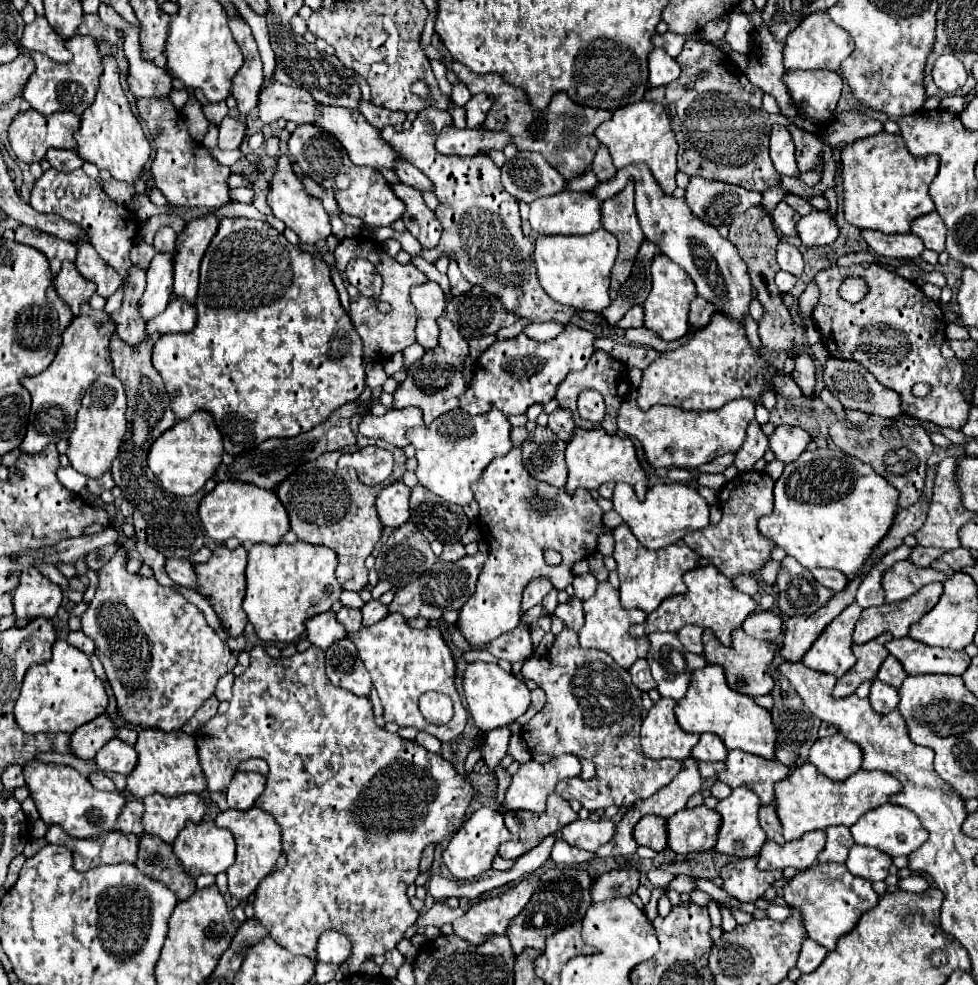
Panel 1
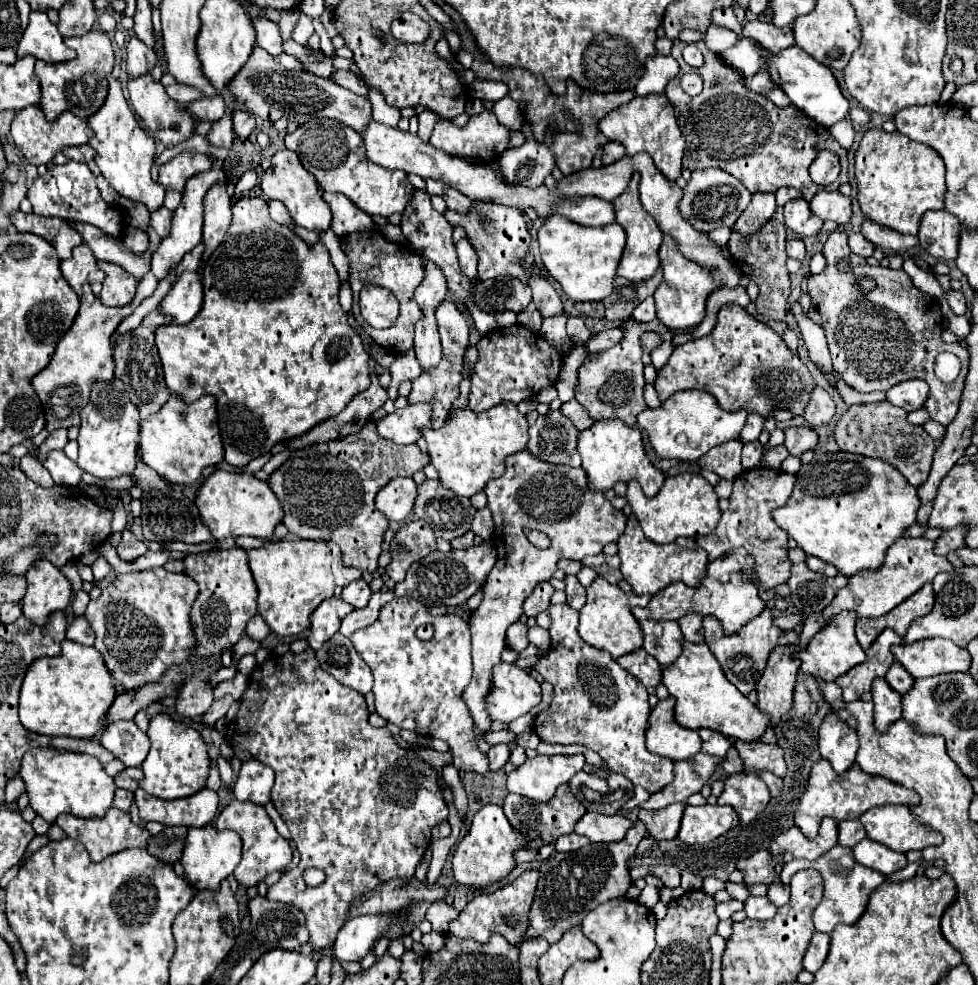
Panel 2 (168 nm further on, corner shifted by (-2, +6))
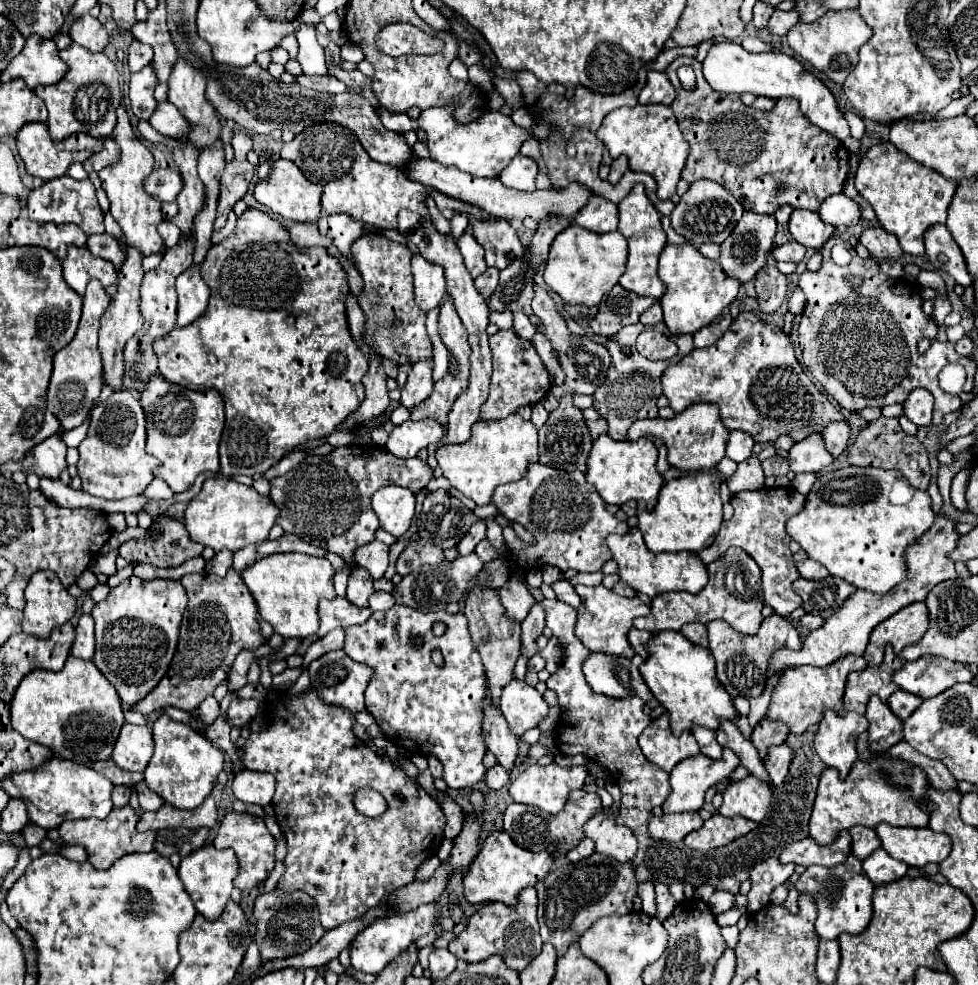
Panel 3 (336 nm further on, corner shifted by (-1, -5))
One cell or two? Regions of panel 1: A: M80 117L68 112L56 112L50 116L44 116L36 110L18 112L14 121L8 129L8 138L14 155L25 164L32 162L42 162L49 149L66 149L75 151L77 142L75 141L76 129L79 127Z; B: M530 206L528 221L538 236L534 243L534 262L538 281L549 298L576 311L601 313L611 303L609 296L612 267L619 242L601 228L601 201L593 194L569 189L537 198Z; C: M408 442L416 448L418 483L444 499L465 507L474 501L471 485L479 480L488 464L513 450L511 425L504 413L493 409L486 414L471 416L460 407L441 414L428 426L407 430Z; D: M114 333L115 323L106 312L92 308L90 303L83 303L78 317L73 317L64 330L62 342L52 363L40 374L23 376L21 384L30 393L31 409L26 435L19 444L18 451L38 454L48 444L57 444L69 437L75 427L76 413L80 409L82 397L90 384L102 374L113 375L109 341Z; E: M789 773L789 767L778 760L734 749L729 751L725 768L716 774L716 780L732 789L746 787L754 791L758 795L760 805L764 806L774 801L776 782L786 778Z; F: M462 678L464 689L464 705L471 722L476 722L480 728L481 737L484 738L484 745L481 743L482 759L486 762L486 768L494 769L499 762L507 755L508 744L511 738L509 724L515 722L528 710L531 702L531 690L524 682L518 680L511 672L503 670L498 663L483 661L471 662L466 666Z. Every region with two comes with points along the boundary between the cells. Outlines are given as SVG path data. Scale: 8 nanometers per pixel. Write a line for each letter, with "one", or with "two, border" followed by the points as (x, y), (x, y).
A: one
B: two, border (600, 228), (583, 235), (538, 235)
C: one
D: one
E: one
F: two, border (508, 725), (502, 725), (481, 734)

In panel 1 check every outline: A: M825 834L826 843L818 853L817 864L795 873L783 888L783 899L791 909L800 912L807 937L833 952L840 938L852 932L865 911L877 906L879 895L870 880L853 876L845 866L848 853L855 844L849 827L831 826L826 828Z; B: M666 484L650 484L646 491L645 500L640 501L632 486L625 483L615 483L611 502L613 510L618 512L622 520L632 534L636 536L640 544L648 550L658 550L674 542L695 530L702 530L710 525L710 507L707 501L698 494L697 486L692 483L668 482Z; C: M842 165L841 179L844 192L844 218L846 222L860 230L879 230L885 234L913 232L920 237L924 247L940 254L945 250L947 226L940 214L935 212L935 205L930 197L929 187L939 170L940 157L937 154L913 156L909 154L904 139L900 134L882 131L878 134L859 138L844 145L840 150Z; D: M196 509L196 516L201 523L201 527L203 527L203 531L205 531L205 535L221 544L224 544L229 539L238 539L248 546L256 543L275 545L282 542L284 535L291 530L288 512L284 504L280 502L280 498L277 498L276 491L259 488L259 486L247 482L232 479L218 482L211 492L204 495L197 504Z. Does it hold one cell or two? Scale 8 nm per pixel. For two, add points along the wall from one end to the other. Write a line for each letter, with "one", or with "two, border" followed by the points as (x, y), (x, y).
A: two, border (817, 863), (834, 861), (844, 864)
B: one
C: two, border (934, 211), (932, 210), (916, 217), (910, 223), (911, 230)
D: one

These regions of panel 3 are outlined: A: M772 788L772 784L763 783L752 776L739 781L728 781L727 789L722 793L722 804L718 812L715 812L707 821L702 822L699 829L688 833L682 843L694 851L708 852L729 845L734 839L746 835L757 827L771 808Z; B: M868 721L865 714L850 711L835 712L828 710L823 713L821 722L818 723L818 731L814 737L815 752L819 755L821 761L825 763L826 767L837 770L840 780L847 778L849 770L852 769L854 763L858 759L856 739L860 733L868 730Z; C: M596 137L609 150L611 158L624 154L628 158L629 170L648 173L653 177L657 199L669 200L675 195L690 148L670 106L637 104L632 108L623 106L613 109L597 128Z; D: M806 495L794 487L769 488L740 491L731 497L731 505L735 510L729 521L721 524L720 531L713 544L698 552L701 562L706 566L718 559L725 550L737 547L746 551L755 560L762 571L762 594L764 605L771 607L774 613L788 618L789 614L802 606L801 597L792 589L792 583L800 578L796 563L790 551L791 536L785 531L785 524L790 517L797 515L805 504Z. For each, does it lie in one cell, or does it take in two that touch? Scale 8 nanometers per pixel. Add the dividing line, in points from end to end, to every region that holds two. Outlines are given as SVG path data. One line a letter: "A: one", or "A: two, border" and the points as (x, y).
A: two, border (717, 812), (730, 817), (736, 815), (744, 816), (758, 823)
B: one
C: one
D: one

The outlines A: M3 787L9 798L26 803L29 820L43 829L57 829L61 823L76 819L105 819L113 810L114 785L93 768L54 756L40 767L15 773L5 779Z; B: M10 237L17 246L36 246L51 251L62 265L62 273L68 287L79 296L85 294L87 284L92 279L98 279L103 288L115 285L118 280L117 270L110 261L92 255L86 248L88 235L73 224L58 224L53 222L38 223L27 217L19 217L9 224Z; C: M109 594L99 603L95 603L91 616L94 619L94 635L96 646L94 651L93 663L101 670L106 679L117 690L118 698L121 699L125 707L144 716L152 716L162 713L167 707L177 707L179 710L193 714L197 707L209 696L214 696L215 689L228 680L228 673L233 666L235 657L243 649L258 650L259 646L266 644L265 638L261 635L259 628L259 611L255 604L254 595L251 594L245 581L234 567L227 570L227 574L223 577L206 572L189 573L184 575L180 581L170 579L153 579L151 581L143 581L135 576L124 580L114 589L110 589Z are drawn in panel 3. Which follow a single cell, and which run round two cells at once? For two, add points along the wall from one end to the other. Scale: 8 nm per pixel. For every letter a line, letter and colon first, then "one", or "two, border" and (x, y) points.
A: one
B: two, border (85, 247), (71, 244), (67, 248), (62, 262)
C: two, border (180, 581), (188, 600), (180, 620), (173, 656), (166, 672), (154, 687), (128, 706)

